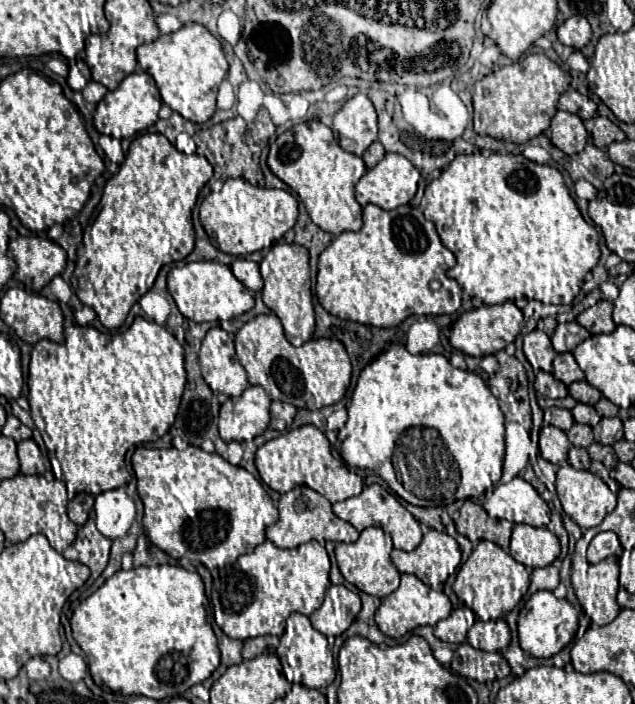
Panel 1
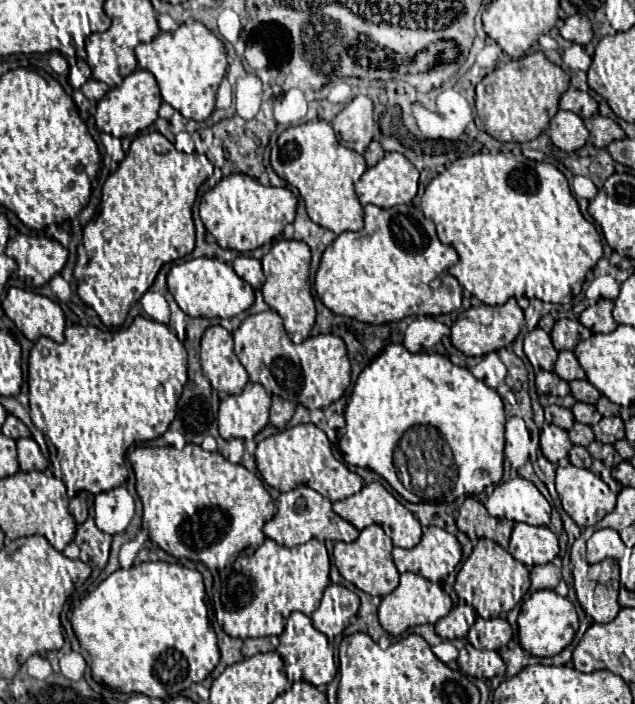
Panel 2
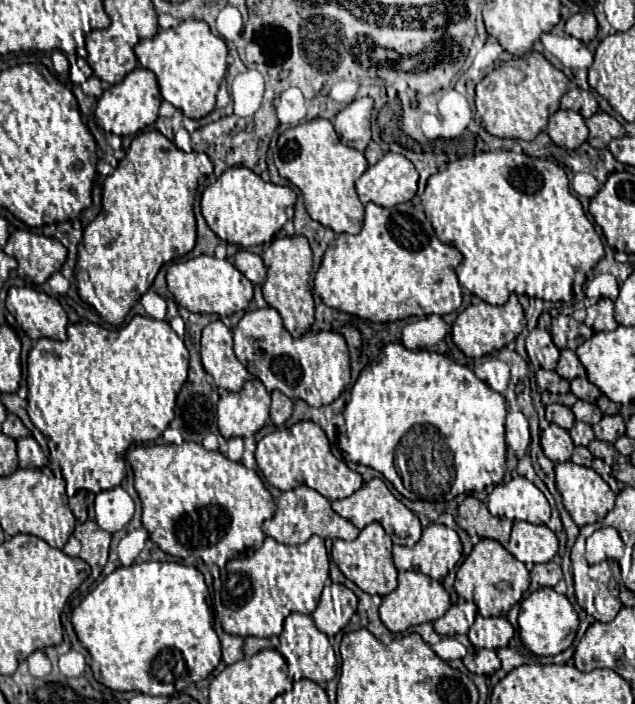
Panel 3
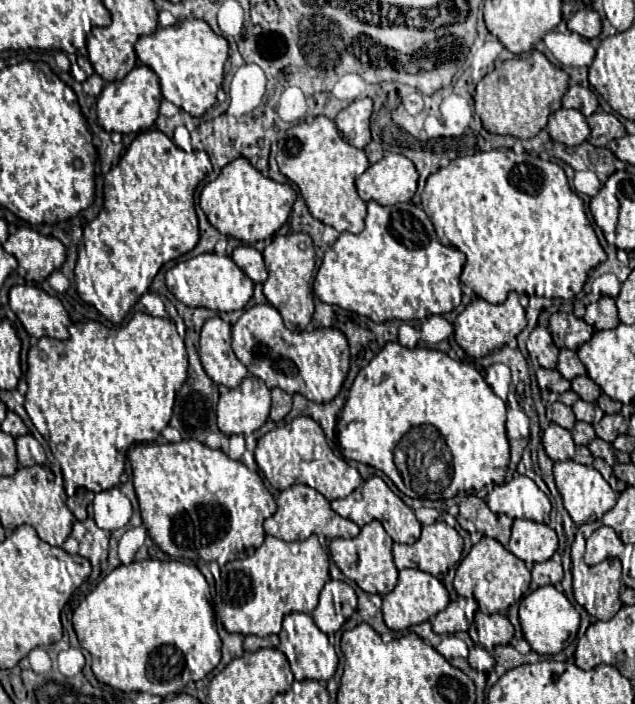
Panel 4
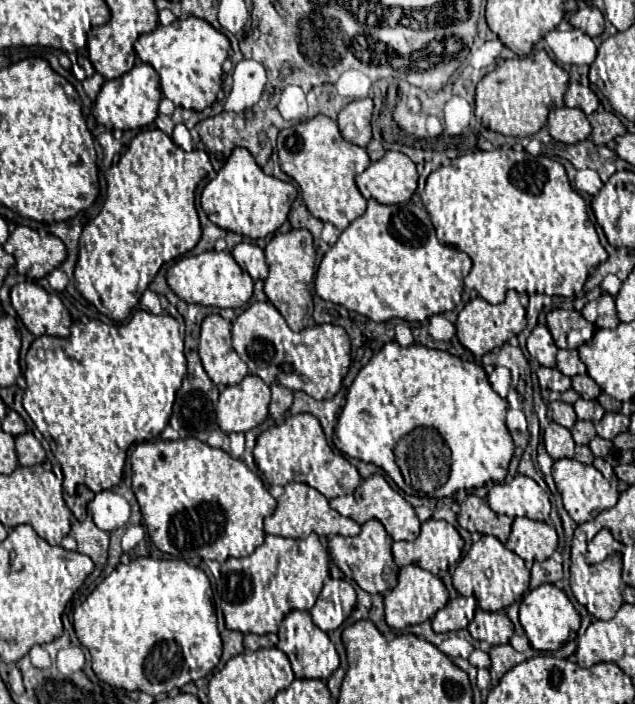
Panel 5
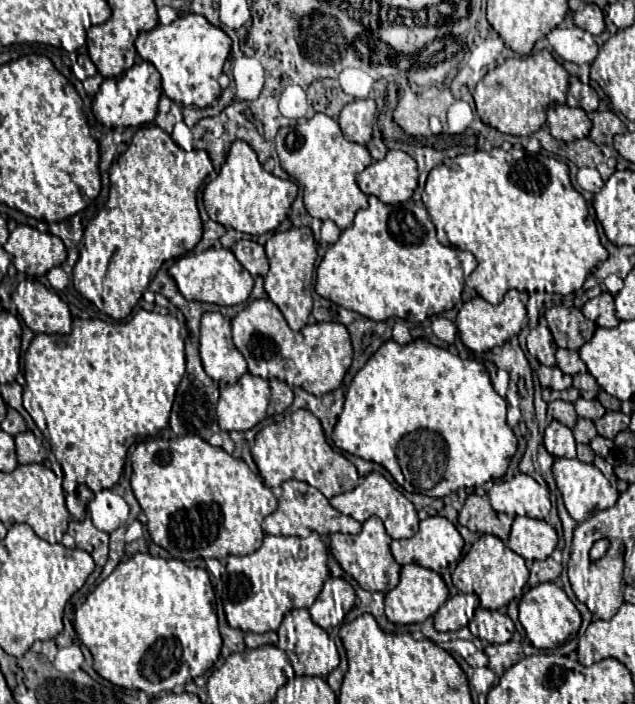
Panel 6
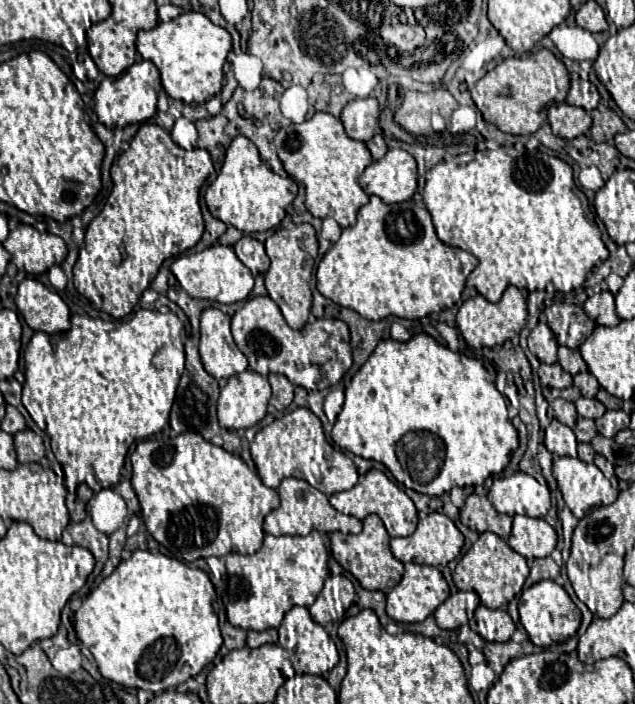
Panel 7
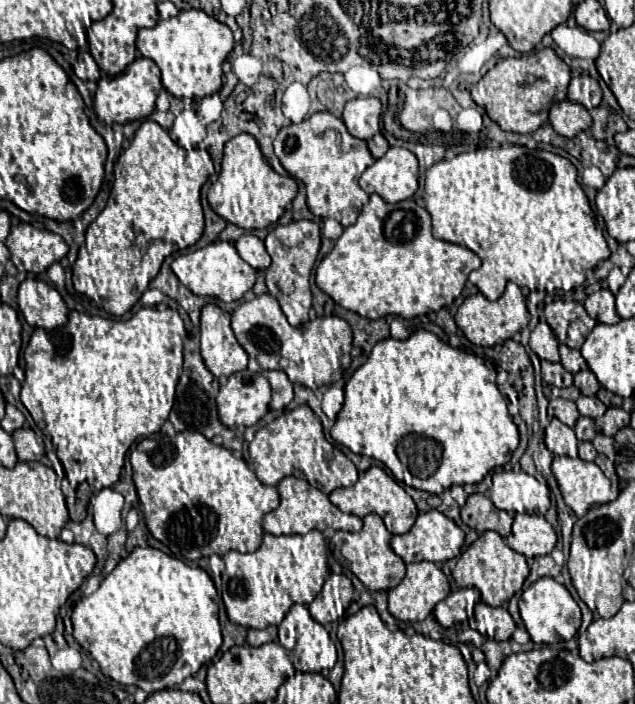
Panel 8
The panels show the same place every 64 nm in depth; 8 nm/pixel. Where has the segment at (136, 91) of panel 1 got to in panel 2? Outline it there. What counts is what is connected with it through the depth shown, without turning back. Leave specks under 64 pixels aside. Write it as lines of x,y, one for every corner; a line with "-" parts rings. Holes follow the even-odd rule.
136,70
124,78
124,82
116,88
110,88
96,108
96,126
100,132
124,138
134,136
136,132
152,126
158,118
158,108
162,104
162,96
156,84
156,78
148,70
-
138,106
138,108
136,108

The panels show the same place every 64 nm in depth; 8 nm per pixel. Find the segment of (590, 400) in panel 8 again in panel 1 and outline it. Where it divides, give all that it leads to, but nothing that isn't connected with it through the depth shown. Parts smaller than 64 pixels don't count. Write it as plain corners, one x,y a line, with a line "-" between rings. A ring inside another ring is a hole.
576,404
572,408
572,416
578,424
588,424
588,426
596,426
600,422
600,416
596,414
594,406
588,406
588,404

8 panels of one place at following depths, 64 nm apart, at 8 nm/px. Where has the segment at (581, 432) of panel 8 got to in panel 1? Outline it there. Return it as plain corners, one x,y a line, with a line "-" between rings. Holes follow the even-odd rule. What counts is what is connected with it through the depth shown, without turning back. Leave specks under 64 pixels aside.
574,424
566,434
568,434
568,440
574,446
580,446
580,448
588,448
594,442
592,428
590,426
584,426
584,424

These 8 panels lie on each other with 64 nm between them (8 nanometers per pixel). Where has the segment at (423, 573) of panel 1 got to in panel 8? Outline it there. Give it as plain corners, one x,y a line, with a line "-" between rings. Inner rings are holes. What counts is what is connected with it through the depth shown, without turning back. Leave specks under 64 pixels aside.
430,510
424,512
416,518
414,526
402,534
402,536
392,536
392,548
394,552
406,562
422,562
422,560
430,560
430,562
446,562
450,558
460,556
464,544
464,532
454,524
454,520
450,520
448,516
444,516
438,510

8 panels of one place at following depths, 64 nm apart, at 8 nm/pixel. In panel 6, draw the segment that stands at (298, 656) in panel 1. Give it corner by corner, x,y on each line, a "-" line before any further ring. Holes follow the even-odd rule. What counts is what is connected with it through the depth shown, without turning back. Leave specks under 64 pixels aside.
294,608
284,616
277,630
277,646
284,650
297,676
320,676
326,678
338,666
338,650
326,630
312,622
306,608

